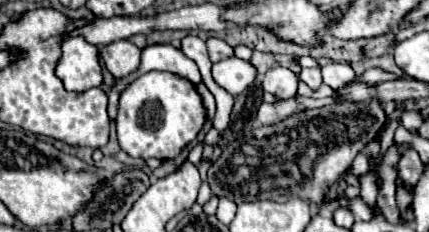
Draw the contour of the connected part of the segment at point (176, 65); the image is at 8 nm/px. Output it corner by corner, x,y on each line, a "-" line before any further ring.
171,44
145,46
141,50
141,66
135,74
143,74
145,70
167,70
173,74
181,74
183,78
189,78
193,84
201,82
197,64

